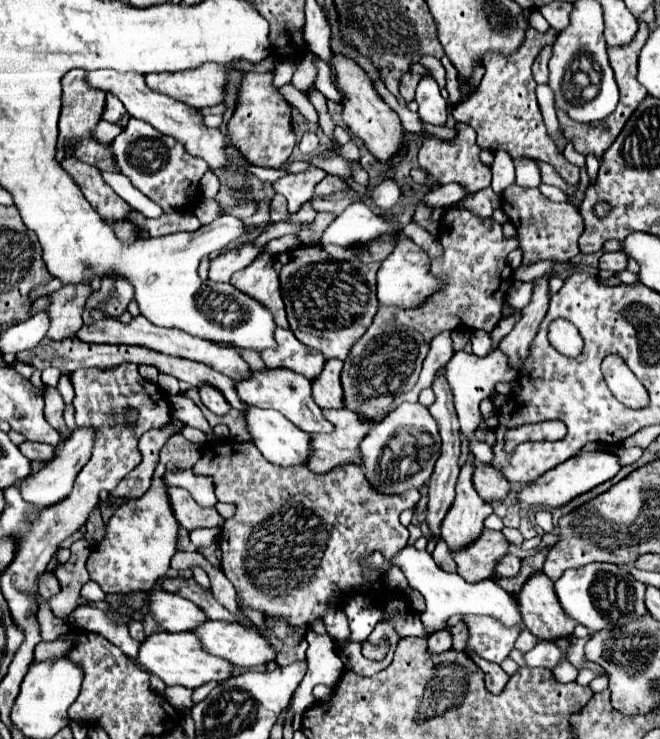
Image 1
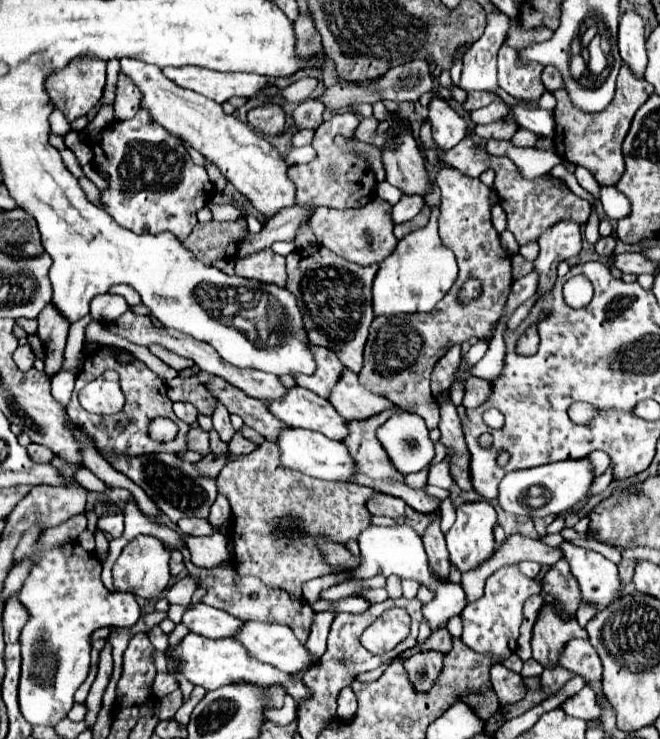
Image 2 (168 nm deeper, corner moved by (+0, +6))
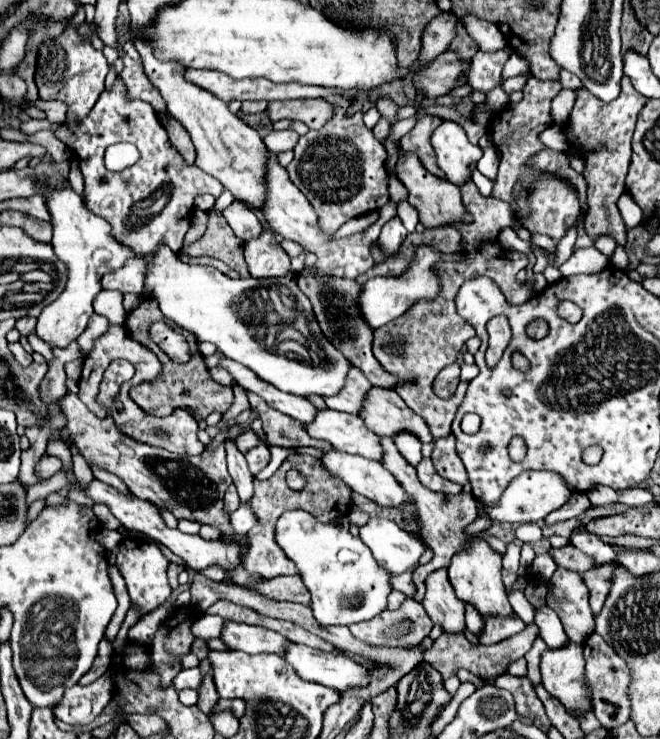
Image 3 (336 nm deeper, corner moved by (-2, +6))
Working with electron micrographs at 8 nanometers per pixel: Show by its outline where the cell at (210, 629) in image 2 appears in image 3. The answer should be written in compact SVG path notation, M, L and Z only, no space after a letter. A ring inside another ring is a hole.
M227 621L223 627L221 639L227 643L227 647L245 651L249 655L257 653L277 653L283 655L289 647L289 639L283 635L263 629L263 627L251 627L251 625L239 625L235 621Z

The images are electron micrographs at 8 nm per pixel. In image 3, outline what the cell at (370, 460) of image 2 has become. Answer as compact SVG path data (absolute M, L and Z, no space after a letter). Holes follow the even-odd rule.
M381 437L381 441L383 441L383 453L385 453L385 457L383 457L383 467L385 467L387 471L391 471L391 473L395 475L395 479L403 485L403 489L415 497L417 513L419 513L419 523L421 523L421 527L423 527L423 537L427 539L429 547L431 547L433 553L435 553L431 563L417 567L415 573L413 573L413 579L415 579L415 585L417 585L417 595L415 595L417 601L421 601L423 595L425 595L425 579L427 579L433 571L443 569L443 567L449 567L453 555L457 555L459 551L463 551L463 549L469 545L469 541L471 541L473 537L483 539L485 543L491 545L491 549L495 549L497 553L505 555L505 551L507 551L507 543L505 543L505 541L501 541L501 539L497 539L497 537L493 537L493 535L489 535L489 533L485 533L485 531L473 533L473 535L465 533L467 525L471 525L471 523L475 521L475 517L477 517L477 501L475 501L475 497L473 497L471 493L445 495L445 493L435 493L435 491L423 487L421 481L417 479L415 467L409 465L407 459L401 457L401 453L397 451L393 439L391 439L391 437L385 437L385 439Z

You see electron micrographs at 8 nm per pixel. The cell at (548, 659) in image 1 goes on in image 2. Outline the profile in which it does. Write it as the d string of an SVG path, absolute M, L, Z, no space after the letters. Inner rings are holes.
M575 639L563 645L563 649L559 651L557 663L561 667L571 669L575 675L585 677L587 685L601 695L601 661L597 657L597 651L593 649L593 645L589 645L587 639Z

